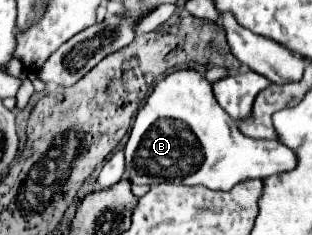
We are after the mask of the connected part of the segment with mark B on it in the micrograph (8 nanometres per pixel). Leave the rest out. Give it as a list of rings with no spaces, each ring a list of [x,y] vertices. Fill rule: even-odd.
[[[177,70],[165,76],[143,108],[125,144],[125,174],[133,184],[155,186],[163,182],[205,186],[211,190],[231,190],[249,178],[267,178],[271,174],[293,170],[295,154],[277,140],[255,140],[241,134],[237,122],[217,104],[211,84],[195,70]]]

